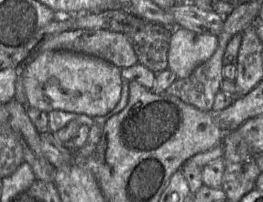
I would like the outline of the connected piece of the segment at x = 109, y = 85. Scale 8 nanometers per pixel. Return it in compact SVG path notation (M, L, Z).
M44 51L22 72L27 107L50 112L61 110L90 117L104 116L118 104L122 90L121 69L101 58L72 51Z

